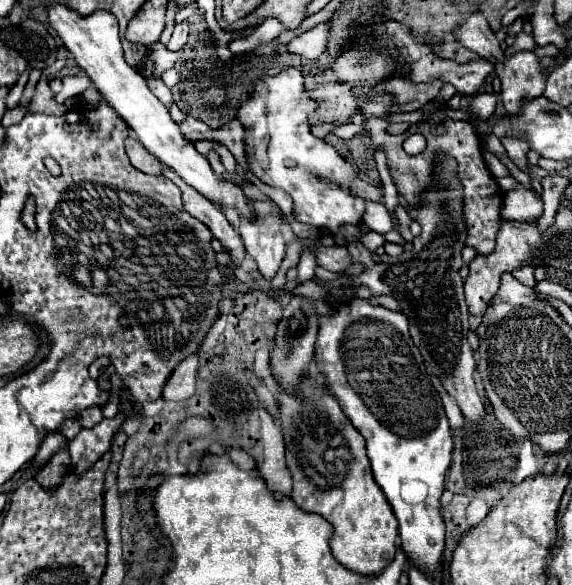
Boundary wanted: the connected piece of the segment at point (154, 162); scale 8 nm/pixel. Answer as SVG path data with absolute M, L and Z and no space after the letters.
M129 137L129 139L125 141L125 149L127 149L129 161L131 161L139 171L145 171L145 173L151 173L151 175L161 175L163 163L161 163L159 159L155 159L135 137Z

